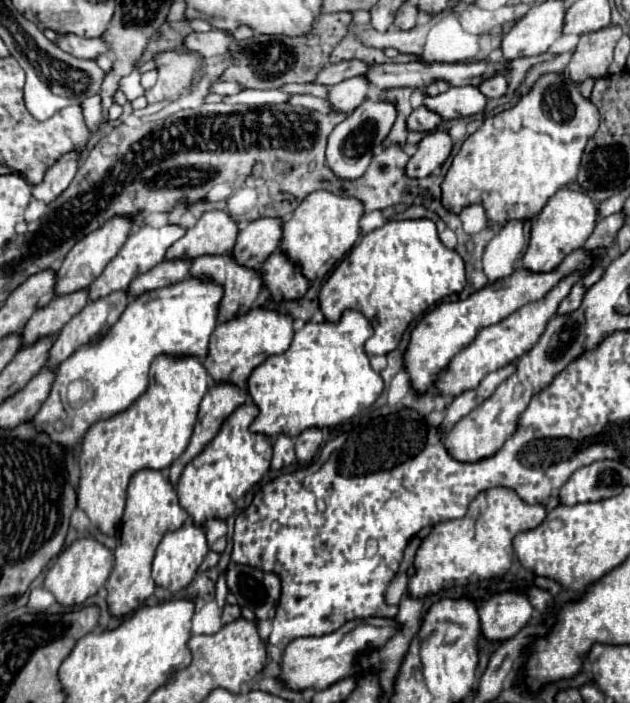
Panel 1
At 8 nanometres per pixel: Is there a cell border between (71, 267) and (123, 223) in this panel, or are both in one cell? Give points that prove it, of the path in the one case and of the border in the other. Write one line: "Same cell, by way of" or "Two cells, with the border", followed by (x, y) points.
Same cell, by way of (74, 264), (104, 256)

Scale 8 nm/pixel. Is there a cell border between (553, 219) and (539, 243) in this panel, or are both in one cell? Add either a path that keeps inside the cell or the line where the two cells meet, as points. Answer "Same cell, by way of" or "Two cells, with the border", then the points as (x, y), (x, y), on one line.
Same cell, by way of (551, 231)

